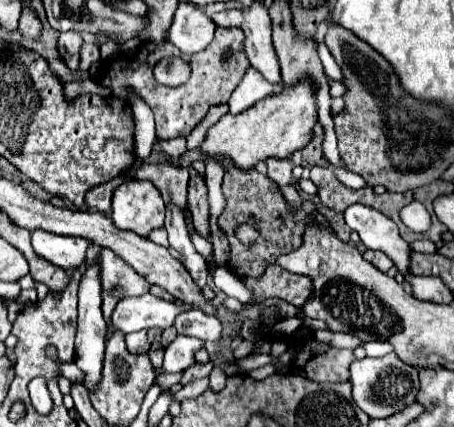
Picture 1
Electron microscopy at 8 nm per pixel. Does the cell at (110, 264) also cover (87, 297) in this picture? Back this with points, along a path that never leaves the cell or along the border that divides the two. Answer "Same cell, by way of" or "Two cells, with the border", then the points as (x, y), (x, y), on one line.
Two cells, with the border (97, 259), (99, 260), (99, 266), (101, 269), (101, 280), (103, 289), (102, 311), (105, 319)

